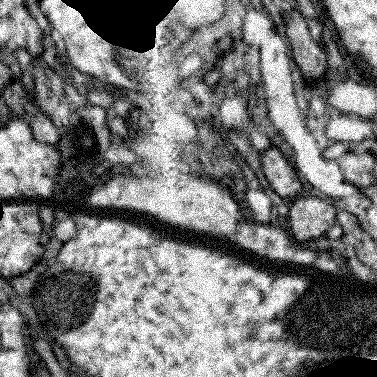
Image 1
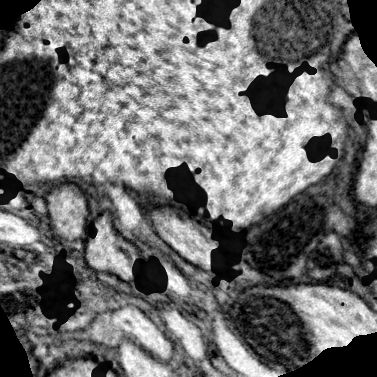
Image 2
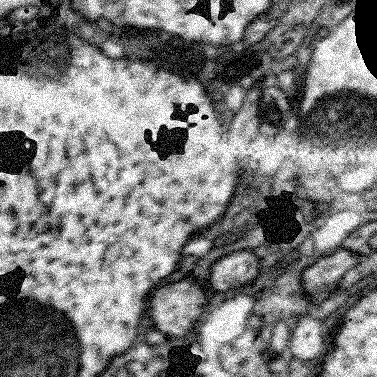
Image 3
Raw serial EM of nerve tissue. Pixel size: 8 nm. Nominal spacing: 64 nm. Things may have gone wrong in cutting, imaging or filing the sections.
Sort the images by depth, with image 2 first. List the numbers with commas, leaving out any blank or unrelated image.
2, 1, 3

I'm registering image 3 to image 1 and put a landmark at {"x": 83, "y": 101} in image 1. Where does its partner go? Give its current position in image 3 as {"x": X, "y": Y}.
{"x": 282, "y": 60}

